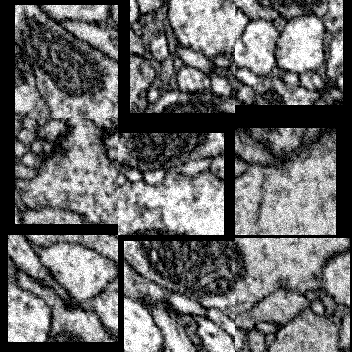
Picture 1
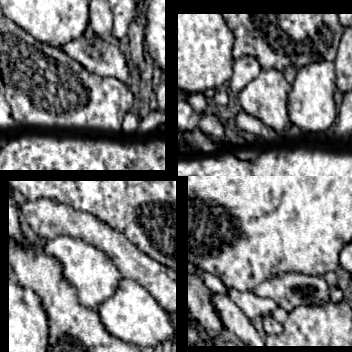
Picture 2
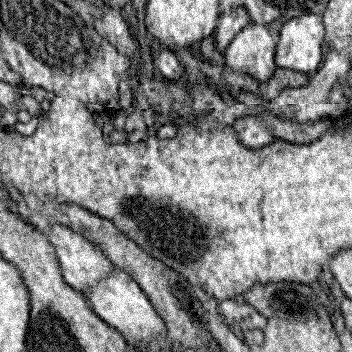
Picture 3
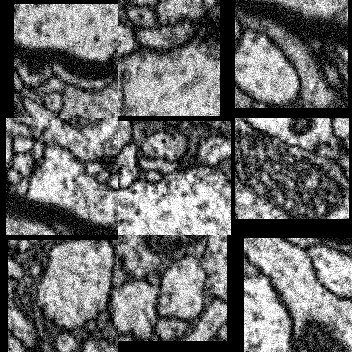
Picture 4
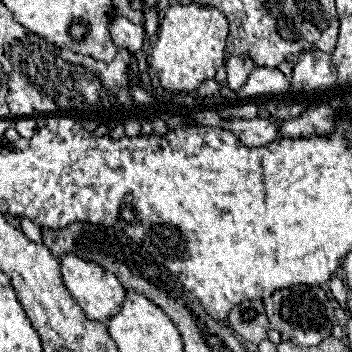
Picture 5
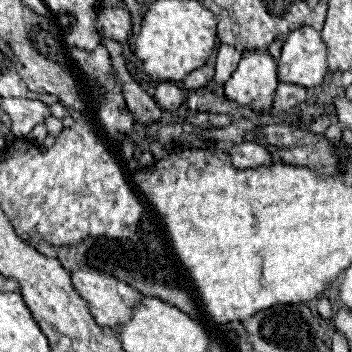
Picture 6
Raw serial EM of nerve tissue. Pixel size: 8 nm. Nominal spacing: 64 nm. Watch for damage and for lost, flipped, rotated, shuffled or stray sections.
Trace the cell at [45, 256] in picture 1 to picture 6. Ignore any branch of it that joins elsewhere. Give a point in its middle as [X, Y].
[112, 304]

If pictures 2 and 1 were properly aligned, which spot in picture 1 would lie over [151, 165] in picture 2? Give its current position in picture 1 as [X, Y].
[152, 210]

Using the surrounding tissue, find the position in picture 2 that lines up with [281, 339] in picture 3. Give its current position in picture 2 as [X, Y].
[304, 335]

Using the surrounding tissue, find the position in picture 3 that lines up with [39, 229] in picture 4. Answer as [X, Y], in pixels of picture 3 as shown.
[19, 226]

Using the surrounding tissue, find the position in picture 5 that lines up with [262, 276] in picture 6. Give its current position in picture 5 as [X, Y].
[278, 253]

